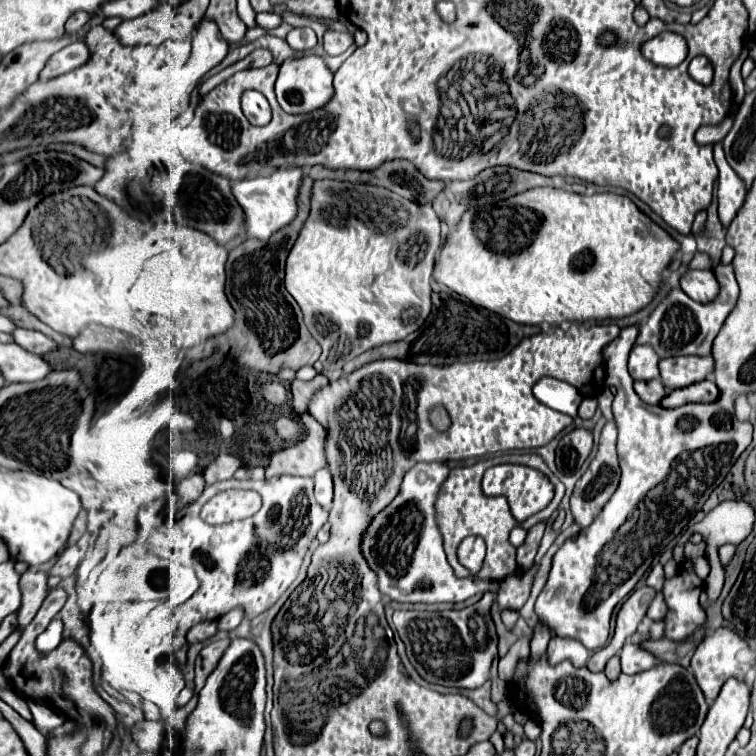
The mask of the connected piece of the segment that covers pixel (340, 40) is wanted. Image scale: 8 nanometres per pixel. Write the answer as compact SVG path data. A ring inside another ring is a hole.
M326 30L324 32L324 50L330 54L330 56L336 56L336 54L342 54L346 52L346 48L352 44L352 32L350 34L340 34L340 32L334 32L334 30Z

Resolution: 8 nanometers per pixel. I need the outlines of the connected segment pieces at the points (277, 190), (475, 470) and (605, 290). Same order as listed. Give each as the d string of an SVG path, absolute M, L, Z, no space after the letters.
M280 168L270 176L256 176L256 178L244 178L232 182L232 194L244 210L244 232L240 240L248 240L248 238L268 240L276 230L284 228L294 220L296 196L302 182L302 174L304 172L300 168Z
M502 454L502 456L494 456L494 458L488 458L488 460L480 460L472 466L462 466L462 468L452 468L448 478L444 480L444 484L440 486L440 492L438 492L438 498L434 502L434 510L436 510L436 524L438 524L438 530L442 534L442 540L444 540L444 550L448 552L448 562L450 566L454 568L454 574L458 578L466 578L468 576L468 570L458 562L458 556L456 556L456 544L460 544L466 536L482 536L484 542L486 542L486 558L484 558L484 564L482 564L482 570L478 572L478 576L482 580L504 580L508 578L510 574L514 574L518 570L518 564L516 564L516 548L510 544L508 536L510 536L510 530L516 527L516 522L512 520L512 514L508 512L508 504L506 504L506 498L504 496L486 496L482 492L482 476L486 472L486 468L498 464L498 462L514 462L514 464L524 464L524 466L532 466L536 470L540 470L542 474L548 476L548 480L554 484L554 498L552 502L536 512L534 516L530 516L526 522L522 522L521 526L528 530L538 522L538 520L548 520L552 516L552 512L558 508L562 496L564 496L564 484L550 472L550 468L544 464L544 460L536 454Z
M534 188L528 192L514 194L506 200L498 200L496 204L484 204L484 206L472 206L468 208L458 226L446 236L446 240L440 246L440 252L436 256L434 264L434 280L438 284L448 286L452 292L472 300L472 304L478 304L482 308L488 308L490 312L496 312L504 318L510 318L518 324L562 324L566 320L606 320L606 318L624 318L638 310L642 310L650 300L654 298L656 290L662 282L662 270L668 268L674 254L678 252L678 242L662 230L658 224L654 224L646 214L642 214L636 204L628 196L618 194L594 194L594 196L580 196L566 190L554 190L554 188Z

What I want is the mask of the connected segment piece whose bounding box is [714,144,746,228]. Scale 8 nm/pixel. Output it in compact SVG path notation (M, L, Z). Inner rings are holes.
M722 144L714 146L714 160L720 170L718 174L718 216L724 228L734 220L738 208L742 206L746 198L746 186L742 178L730 168L730 164L724 158Z

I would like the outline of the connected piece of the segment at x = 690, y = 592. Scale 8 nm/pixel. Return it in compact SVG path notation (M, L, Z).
M680 568L676 576L666 578L662 594L668 604L668 614L676 616L676 640L684 640L706 620L704 608L698 604L702 580L692 572Z

